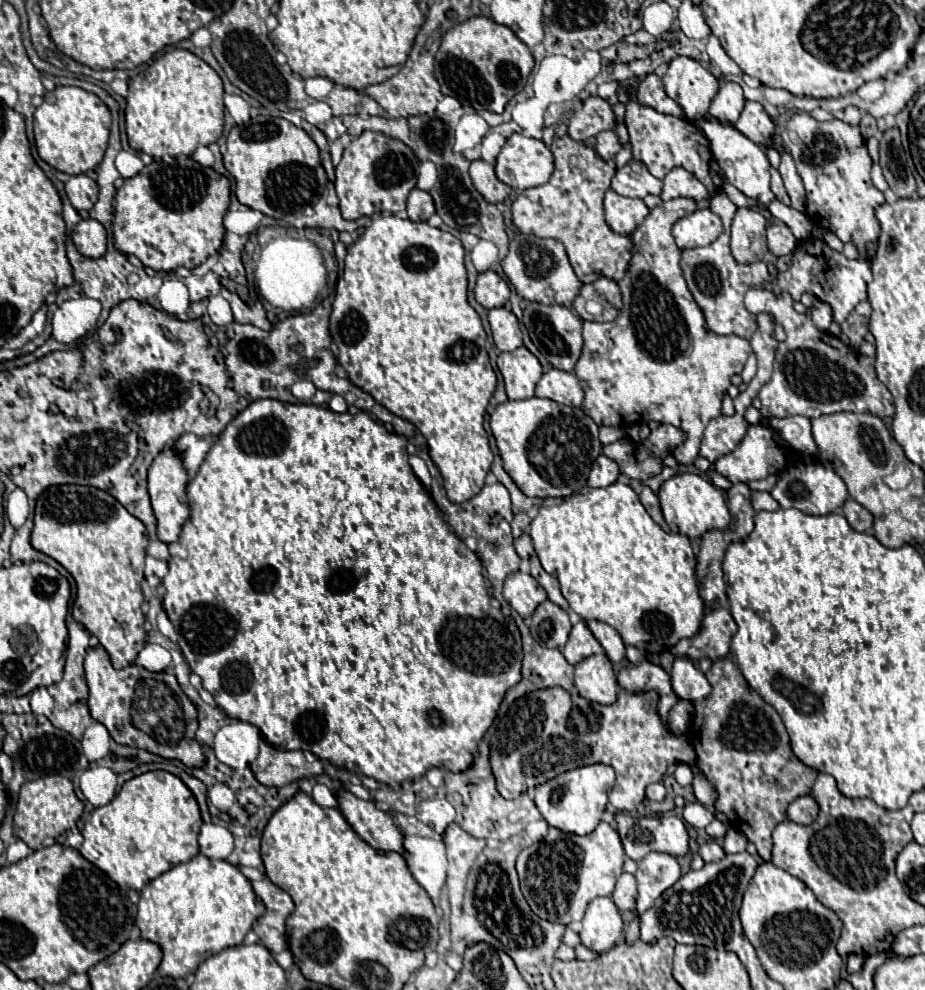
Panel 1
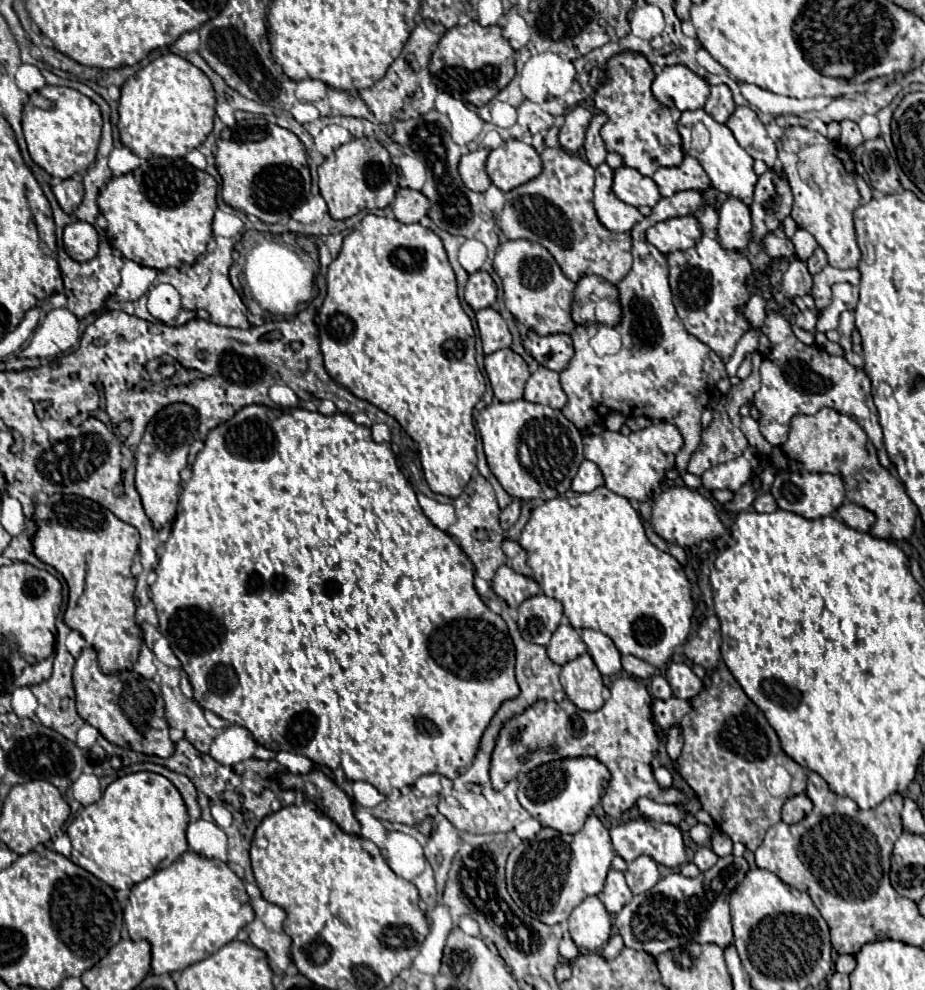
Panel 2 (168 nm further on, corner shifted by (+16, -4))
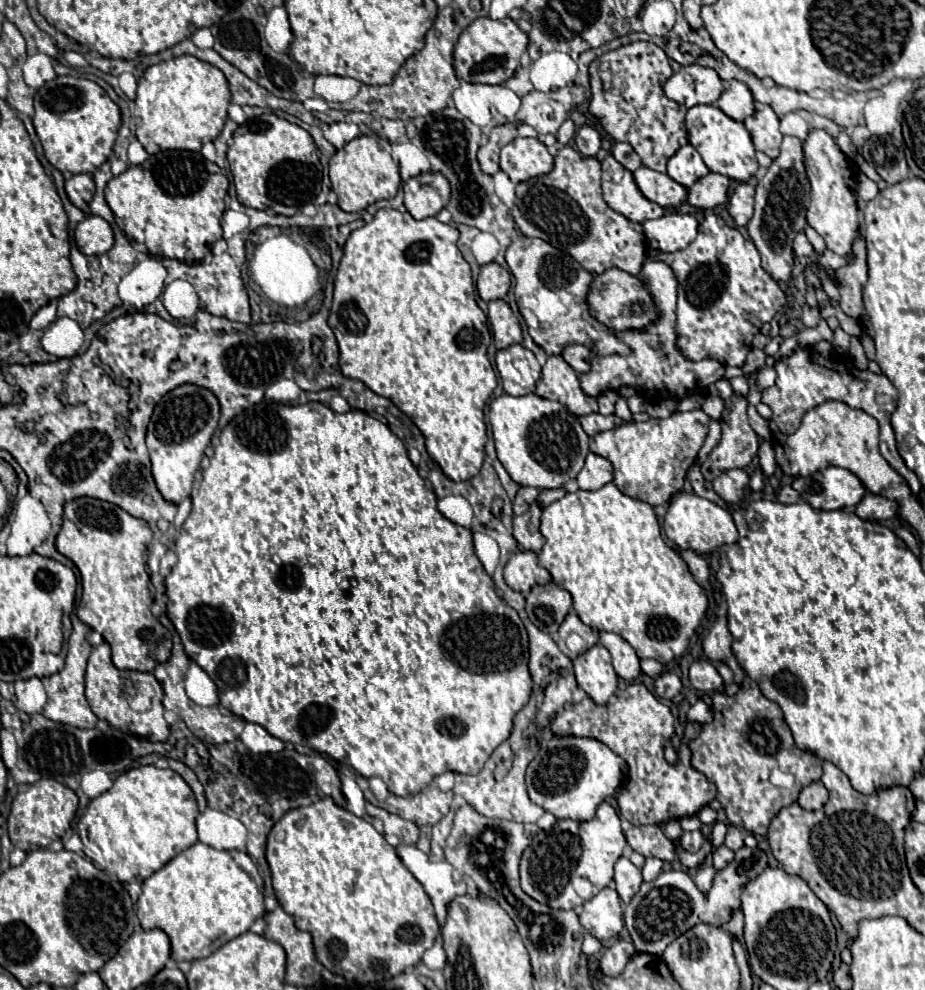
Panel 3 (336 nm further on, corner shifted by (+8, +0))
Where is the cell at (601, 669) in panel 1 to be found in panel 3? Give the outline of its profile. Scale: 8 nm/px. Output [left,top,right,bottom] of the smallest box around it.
[574,643,618,705]

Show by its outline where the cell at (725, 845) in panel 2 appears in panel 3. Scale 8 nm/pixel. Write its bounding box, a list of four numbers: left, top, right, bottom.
[724,825,744,851]

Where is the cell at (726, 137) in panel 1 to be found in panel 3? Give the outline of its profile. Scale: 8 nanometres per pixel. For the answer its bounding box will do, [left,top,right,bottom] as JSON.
[686,105,758,181]

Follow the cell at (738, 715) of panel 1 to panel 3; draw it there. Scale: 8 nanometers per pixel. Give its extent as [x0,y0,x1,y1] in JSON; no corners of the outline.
[690,677,822,835]

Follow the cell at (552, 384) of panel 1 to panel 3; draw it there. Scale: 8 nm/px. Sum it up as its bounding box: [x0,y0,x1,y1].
[536,357,598,415]

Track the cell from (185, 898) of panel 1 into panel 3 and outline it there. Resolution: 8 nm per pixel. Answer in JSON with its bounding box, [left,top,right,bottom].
[138,841,264,961]

